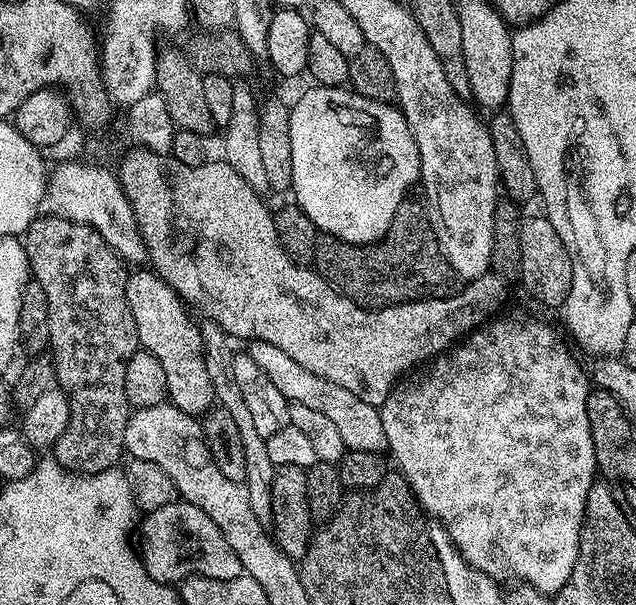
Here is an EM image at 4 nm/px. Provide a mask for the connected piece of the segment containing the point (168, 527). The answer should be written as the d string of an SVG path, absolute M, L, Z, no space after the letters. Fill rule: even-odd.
M177 499L166 503L162 507L158 507L154 512L147 514L142 521L142 529L144 525L144 549L142 548L143 560L147 563L151 572L165 583L176 583L181 580L182 573L179 573L180 565L176 561L164 561L164 553L168 553L172 549L172 545L176 549L184 549L184 553L188 557L197 557L200 562L197 563L195 572L202 577L213 577L214 579L234 579L241 576L242 566L238 555L232 550L232 545L224 538L224 533L220 529L220 524L210 516L206 511L202 511L202 507L198 507L194 503Z

